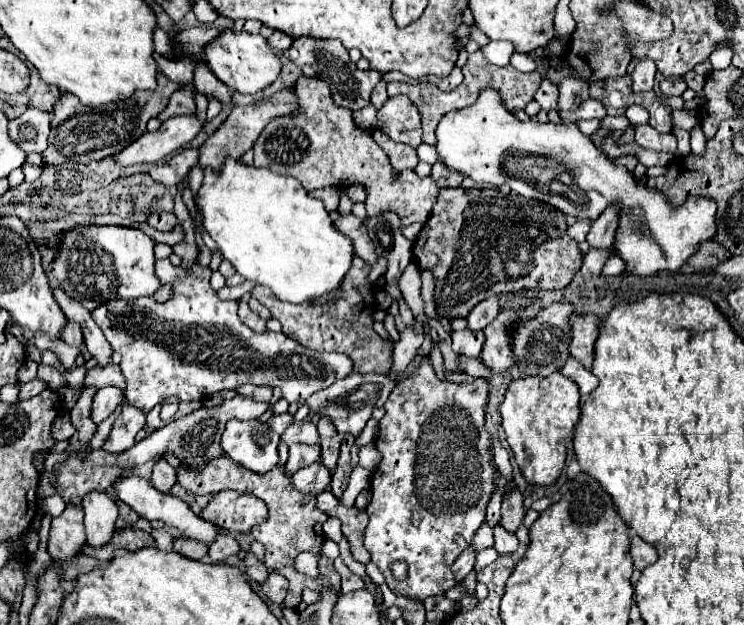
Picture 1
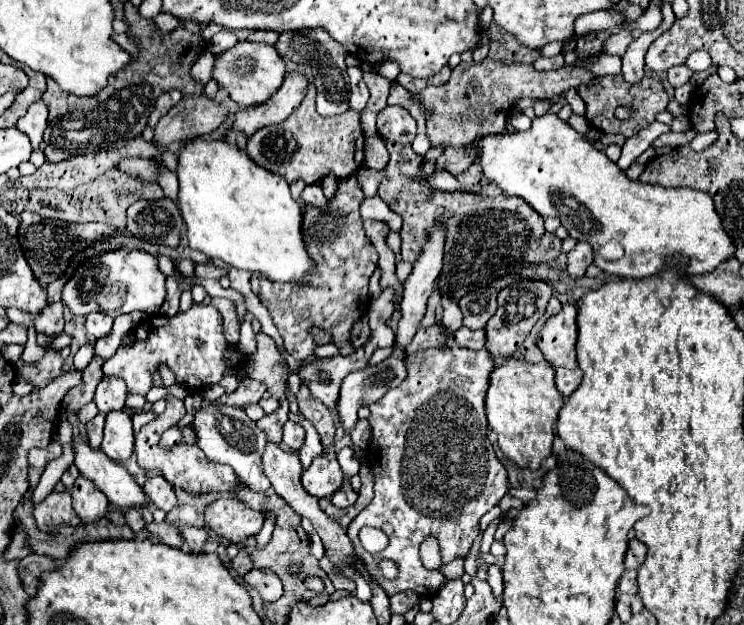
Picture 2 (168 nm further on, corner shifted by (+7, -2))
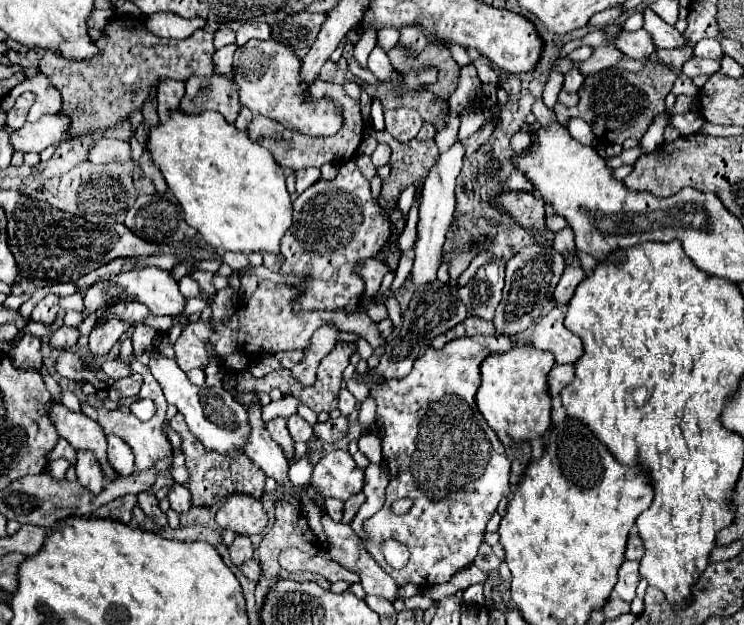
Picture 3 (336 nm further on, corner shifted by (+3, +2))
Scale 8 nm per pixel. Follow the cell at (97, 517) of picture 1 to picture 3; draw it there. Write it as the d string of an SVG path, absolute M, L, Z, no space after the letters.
M77 452L77 482L81 486L85 486L85 490L89 490L91 494L99 494L105 488L105 476L101 472L101 466L97 460L93 460L93 456L89 452Z

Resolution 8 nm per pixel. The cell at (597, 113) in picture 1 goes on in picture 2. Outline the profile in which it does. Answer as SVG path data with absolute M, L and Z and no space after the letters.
M571 88L571 90L565 90L561 96L567 100L567 104L573 108L575 114L579 114L579 116L585 114L585 102L579 98L577 90L573 90L573 88Z

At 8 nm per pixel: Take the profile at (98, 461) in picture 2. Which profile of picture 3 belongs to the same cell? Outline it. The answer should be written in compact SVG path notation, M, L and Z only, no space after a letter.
M53 402L53 406L51 406L51 420L53 420L59 436L65 438L75 450L93 452L95 460L101 464L101 470L109 480L119 476L117 472L113 472L113 468L107 462L107 456L105 456L107 438L95 420L91 420L83 412L71 412L69 408L65 408L59 402Z

